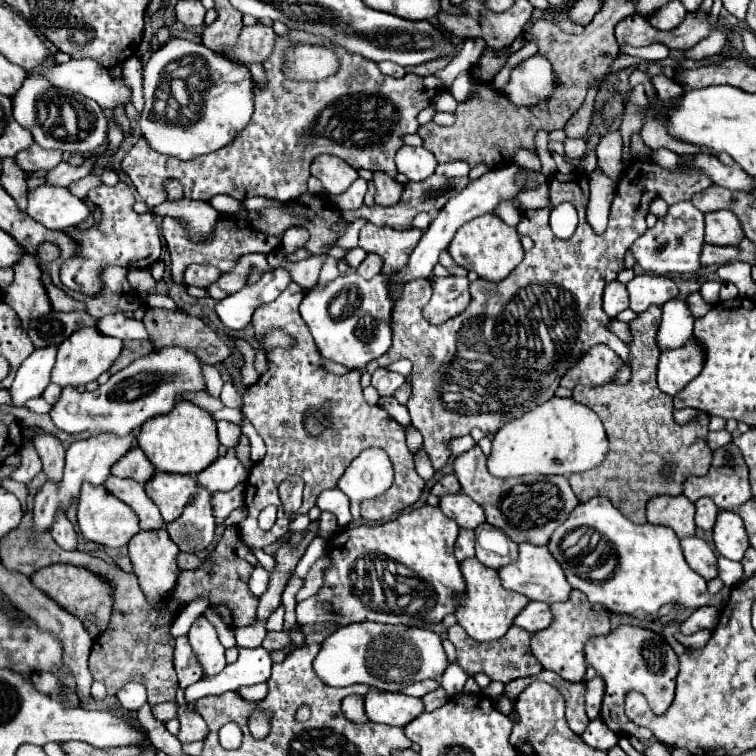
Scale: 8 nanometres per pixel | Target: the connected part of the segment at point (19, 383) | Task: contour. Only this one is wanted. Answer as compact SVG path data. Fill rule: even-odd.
M35 349L19 367L13 385L9 387L11 405L21 407L29 399L39 397L49 385L49 373L55 365L57 349Z

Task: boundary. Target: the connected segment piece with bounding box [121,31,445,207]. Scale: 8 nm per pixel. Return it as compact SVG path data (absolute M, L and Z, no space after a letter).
M289 31L289 37L277 37L271 57L263 63L263 67L267 71L267 85L263 89L255 87L253 117L247 123L247 127L243 129L243 133L239 133L239 137L235 137L235 141L231 141L229 145L225 145L219 151L213 151L209 155L195 157L189 161L179 161L179 163L173 163L171 155L163 155L163 153L157 153L155 149L151 149L145 139L139 139L131 147L131 151L125 155L125 159L121 163L121 169L123 169L123 173L127 173L127 177L135 185L139 197L149 207L155 207L165 201L163 181L167 177L181 179L183 187L185 187L185 195L189 199L199 199L199 201L209 201L217 193L227 193L239 201L249 197L249 193L263 195L263 197L277 199L277 201L291 201L305 193L307 179L309 179L309 165L319 153L333 153L355 169L359 169L359 167L369 169L369 171L383 169L391 177L397 175L393 157L395 157L395 151L403 145L401 135L417 131L417 127L419 127L417 113L421 109L425 109L431 103L431 97L435 95L435 91L445 89L445 85L439 83L433 75L419 77L419 75L409 73L401 79L387 77L379 71L377 63L373 63L365 57L359 57L359 55L345 53L343 49L333 49L333 53L339 59L339 69L335 75L321 79L321 81L293 81L283 71L283 53L287 47L301 45L301 43L303 43L301 31Z

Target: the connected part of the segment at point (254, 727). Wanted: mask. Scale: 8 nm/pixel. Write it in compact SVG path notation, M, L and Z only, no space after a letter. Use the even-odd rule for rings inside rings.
M255 711L253 717L249 717L249 729L251 735L255 735L255 739L263 739L269 733L269 719L271 715L263 711Z

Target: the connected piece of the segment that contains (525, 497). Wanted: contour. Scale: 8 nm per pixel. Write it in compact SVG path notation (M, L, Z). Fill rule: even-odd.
M479 445L455 457L453 471L461 483L461 491L483 507L487 523L505 531L509 539L513 539L515 543L527 541L531 545L547 545L551 533L563 523L563 519L567 519L571 509L575 509L575 505L579 503L575 493L571 491L567 477L527 475L527 477L499 479L487 471L485 461L487 457L479 449Z

